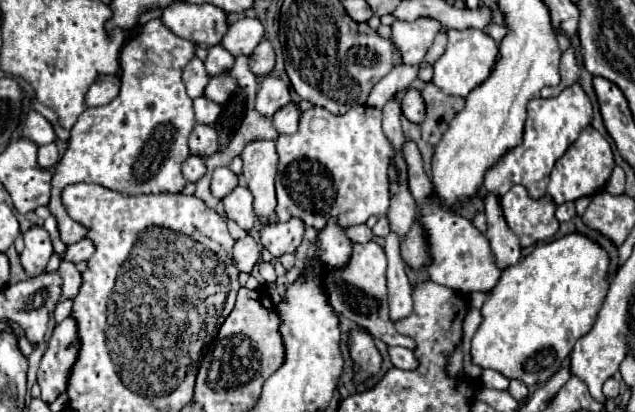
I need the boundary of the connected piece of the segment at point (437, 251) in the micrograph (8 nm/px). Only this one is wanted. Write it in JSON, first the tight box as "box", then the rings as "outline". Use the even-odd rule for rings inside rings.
{"box":[404,141,502,293],"outline":[[[414,141],[404,143],[404,157],[408,163],[408,185],[420,207],[420,221],[426,229],[428,243],[430,243],[430,255],[432,255],[432,263],[428,267],[430,279],[438,285],[450,287],[460,293],[472,293],[472,291],[488,293],[502,275],[502,271],[496,265],[496,259],[494,259],[488,239],[468,219],[446,209],[432,195],[432,181],[424,173],[422,157],[420,157],[420,151]]]}

